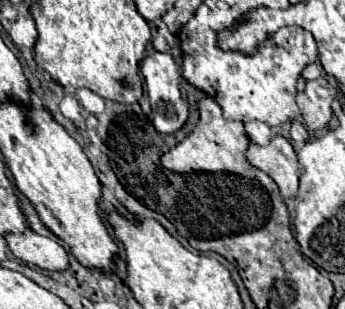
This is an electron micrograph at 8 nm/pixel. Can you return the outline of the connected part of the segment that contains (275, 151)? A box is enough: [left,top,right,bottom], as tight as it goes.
[246,135,300,199]

